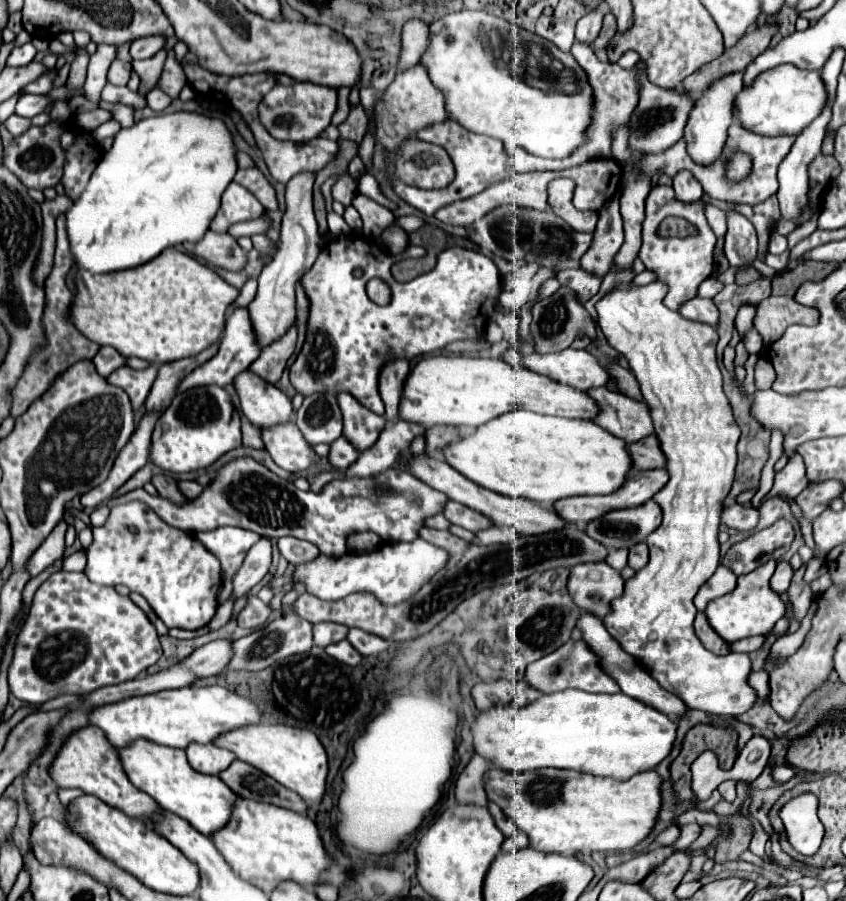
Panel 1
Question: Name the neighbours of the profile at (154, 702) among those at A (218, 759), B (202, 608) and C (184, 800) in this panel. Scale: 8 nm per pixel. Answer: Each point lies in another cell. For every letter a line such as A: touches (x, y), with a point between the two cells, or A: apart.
A: touches (198, 742)
B: apart
C: touches (153, 742)

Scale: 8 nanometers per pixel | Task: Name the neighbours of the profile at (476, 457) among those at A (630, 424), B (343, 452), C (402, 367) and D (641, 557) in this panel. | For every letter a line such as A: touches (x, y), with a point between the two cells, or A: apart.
A: touches (610, 432)
B: apart
C: apart
D: apart

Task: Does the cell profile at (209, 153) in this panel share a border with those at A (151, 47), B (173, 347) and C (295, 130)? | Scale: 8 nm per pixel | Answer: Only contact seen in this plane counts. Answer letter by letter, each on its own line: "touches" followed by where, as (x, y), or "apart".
A: apart
B: touches (130, 268)
C: apart

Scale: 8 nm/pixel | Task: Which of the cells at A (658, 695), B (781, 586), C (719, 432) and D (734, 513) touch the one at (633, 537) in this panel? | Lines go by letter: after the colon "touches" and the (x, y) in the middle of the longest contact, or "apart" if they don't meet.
A: apart
B: apart
C: touches (661, 518)
D: apart

